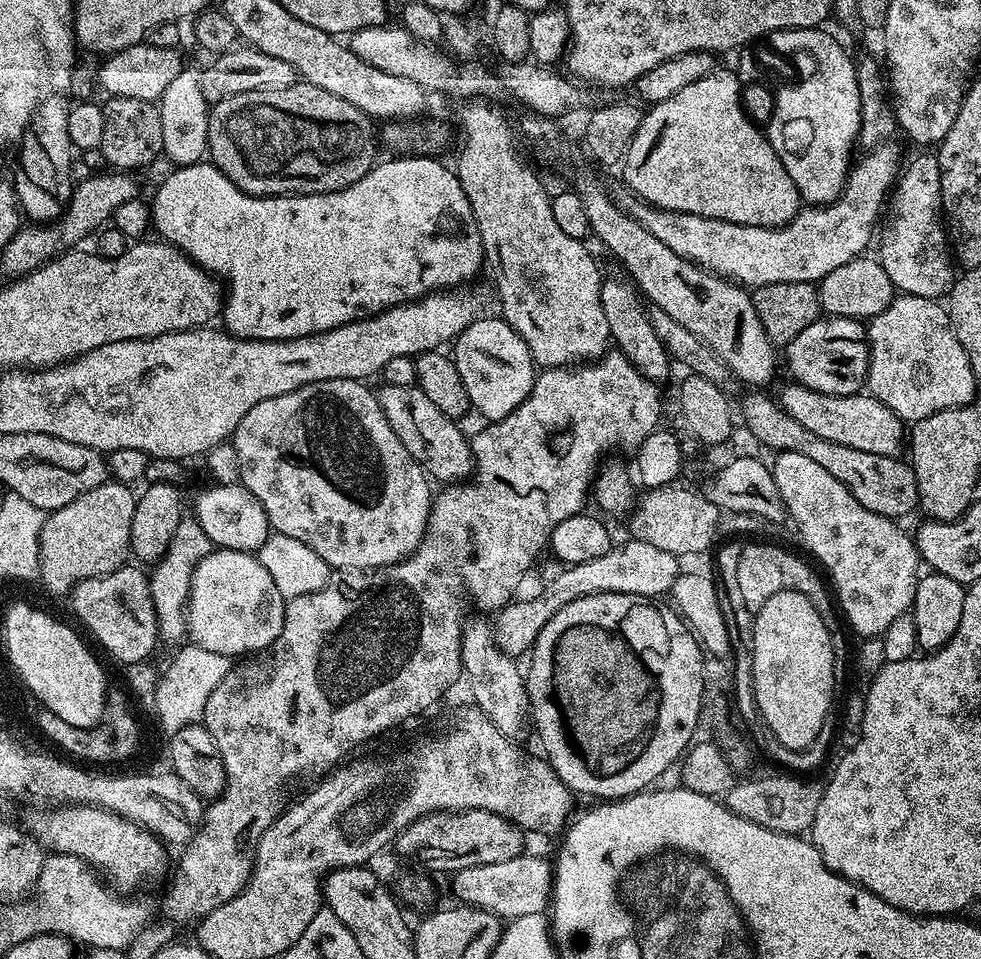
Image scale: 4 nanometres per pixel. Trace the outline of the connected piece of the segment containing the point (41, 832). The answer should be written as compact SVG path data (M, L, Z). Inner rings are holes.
M66 804L53 809L53 812L40 812L33 818L31 835L45 849L62 856L77 856L92 865L101 875L108 874L120 882L140 884L147 876L158 875L168 860L164 853L166 845L159 836L109 808L97 808L90 804Z

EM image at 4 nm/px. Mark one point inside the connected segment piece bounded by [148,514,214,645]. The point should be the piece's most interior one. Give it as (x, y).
(170, 581)

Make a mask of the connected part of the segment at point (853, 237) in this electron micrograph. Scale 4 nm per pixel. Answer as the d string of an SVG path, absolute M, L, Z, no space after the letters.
M883 142L877 144L867 154L855 161L854 167L850 172L850 179L844 186L844 191L840 193L837 200L832 201L831 204L825 204L823 206L804 206L800 211L796 213L796 216L788 224L785 224L783 228L759 228L758 226L742 226L741 224L735 224L734 222L726 222L725 220L715 220L714 218L706 218L705 216L699 216L698 214L686 214L685 212L665 212L659 208L652 207L651 204L644 203L643 200L631 195L624 194L624 197L619 197L618 203L625 212L629 212L632 215L633 220L637 220L646 230L650 230L650 234L654 234L654 238L658 238L658 242L663 242L664 245L670 246L670 250L674 250L674 254L683 256L686 260L691 260L692 263L703 266L707 271L717 275L723 276L741 286L747 286L749 289L755 290L766 286L767 284L777 284L778 282L806 282L811 284L813 282L819 282L819 280L826 274L830 274L830 270L838 270L838 266L842 266L845 262L850 262L856 256L865 255L868 243L872 240L872 231L876 228L876 219L881 216L886 208L886 201L889 199L890 193L893 191L894 185L902 171L902 160L900 164L900 148L895 142Z

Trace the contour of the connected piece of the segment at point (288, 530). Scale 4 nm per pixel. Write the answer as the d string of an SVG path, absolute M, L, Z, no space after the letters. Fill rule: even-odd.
M323 380L290 390L290 394L282 394L278 398L266 398L266 402L258 402L258 406L254 406L250 414L238 422L236 431L230 437L230 445L236 451L239 464L239 483L248 488L254 498L258 498L262 510L266 510L268 515L271 531L286 534L286 538L298 538L298 542L310 546L310 550L314 550L314 554L326 561L332 570L375 570L405 560L424 537L434 499L434 488L431 488L433 485L428 473L413 458L410 450L402 446L398 434L394 434L390 422L386 422L386 414L382 414L379 395L371 392L368 386L362 380Z

